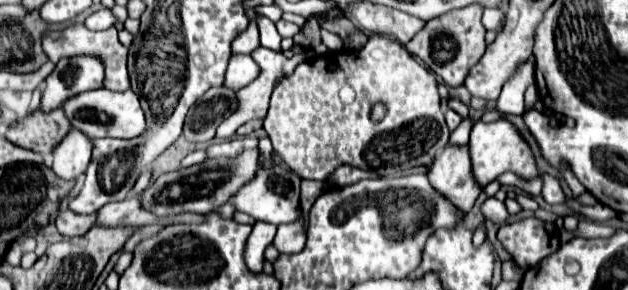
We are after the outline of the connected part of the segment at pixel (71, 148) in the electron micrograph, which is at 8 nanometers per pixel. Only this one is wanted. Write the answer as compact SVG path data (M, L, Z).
M69 132L63 142L53 150L51 170L61 180L77 180L87 172L87 164L91 160L91 140L79 132Z

